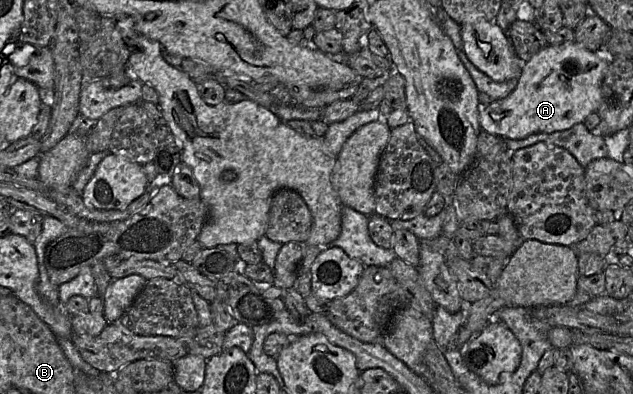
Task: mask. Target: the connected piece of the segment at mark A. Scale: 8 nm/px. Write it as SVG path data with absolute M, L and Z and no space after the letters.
M576 41L548 45L523 64L516 88L506 98L492 101L480 113L480 127L503 139L569 129L598 110L608 66L596 52Z

